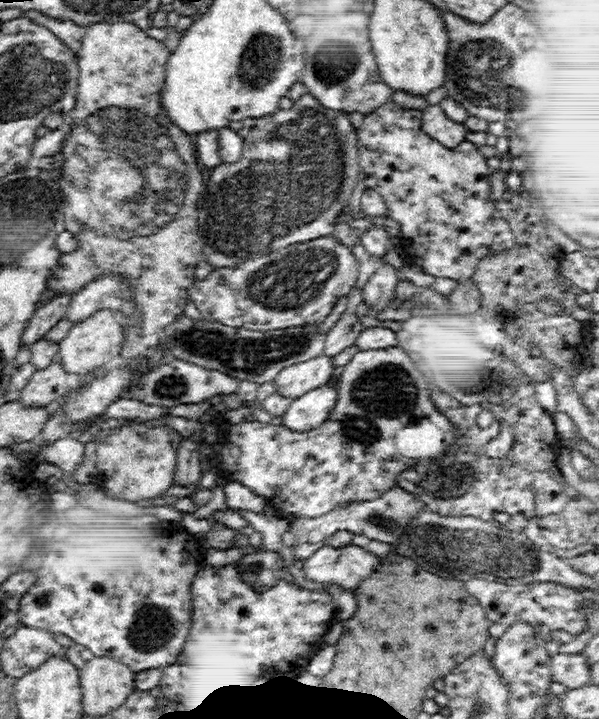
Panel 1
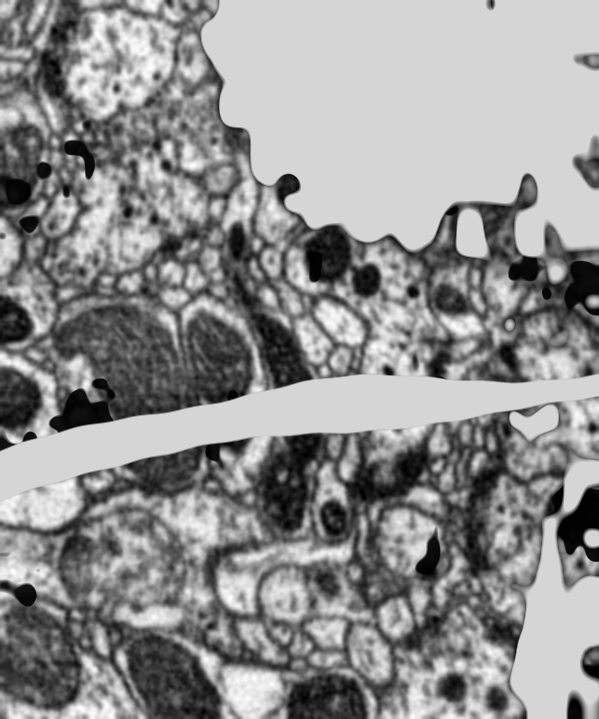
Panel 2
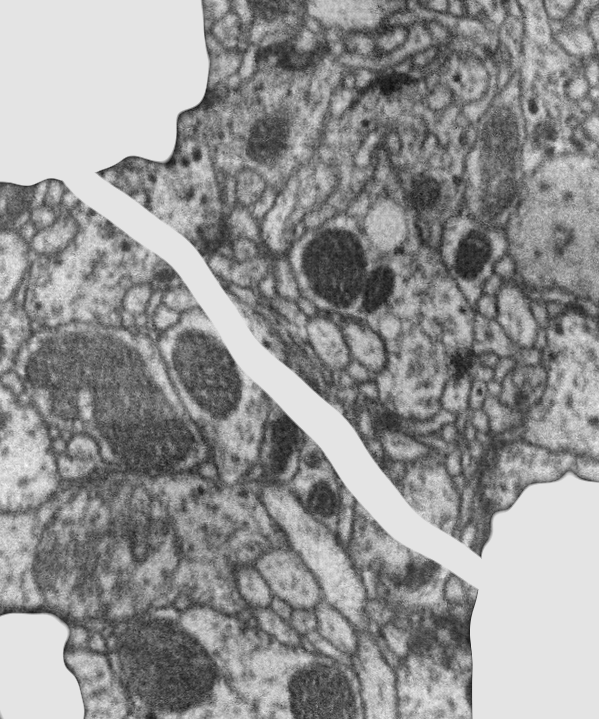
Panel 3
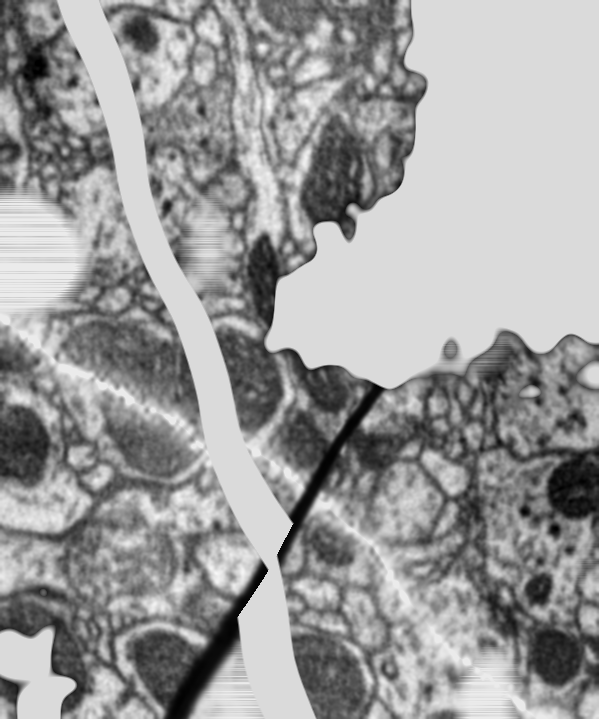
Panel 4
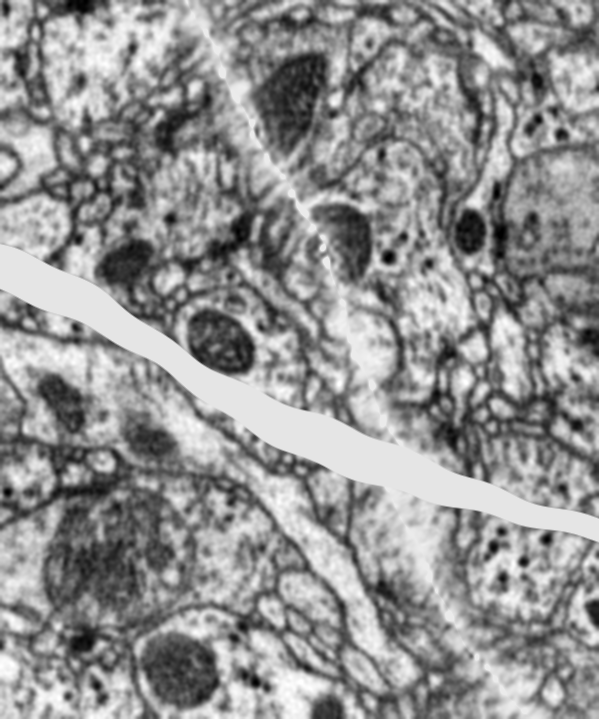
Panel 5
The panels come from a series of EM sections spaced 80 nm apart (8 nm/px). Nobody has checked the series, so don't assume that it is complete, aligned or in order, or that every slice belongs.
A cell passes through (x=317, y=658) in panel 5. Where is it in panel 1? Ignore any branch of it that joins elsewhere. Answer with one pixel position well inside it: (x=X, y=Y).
(x=46, y=317)

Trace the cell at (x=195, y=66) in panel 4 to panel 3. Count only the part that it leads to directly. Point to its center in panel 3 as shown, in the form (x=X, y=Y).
(x=218, y=66)

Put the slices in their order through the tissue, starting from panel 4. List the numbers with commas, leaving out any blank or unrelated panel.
4, 2, 1, 3, 5

